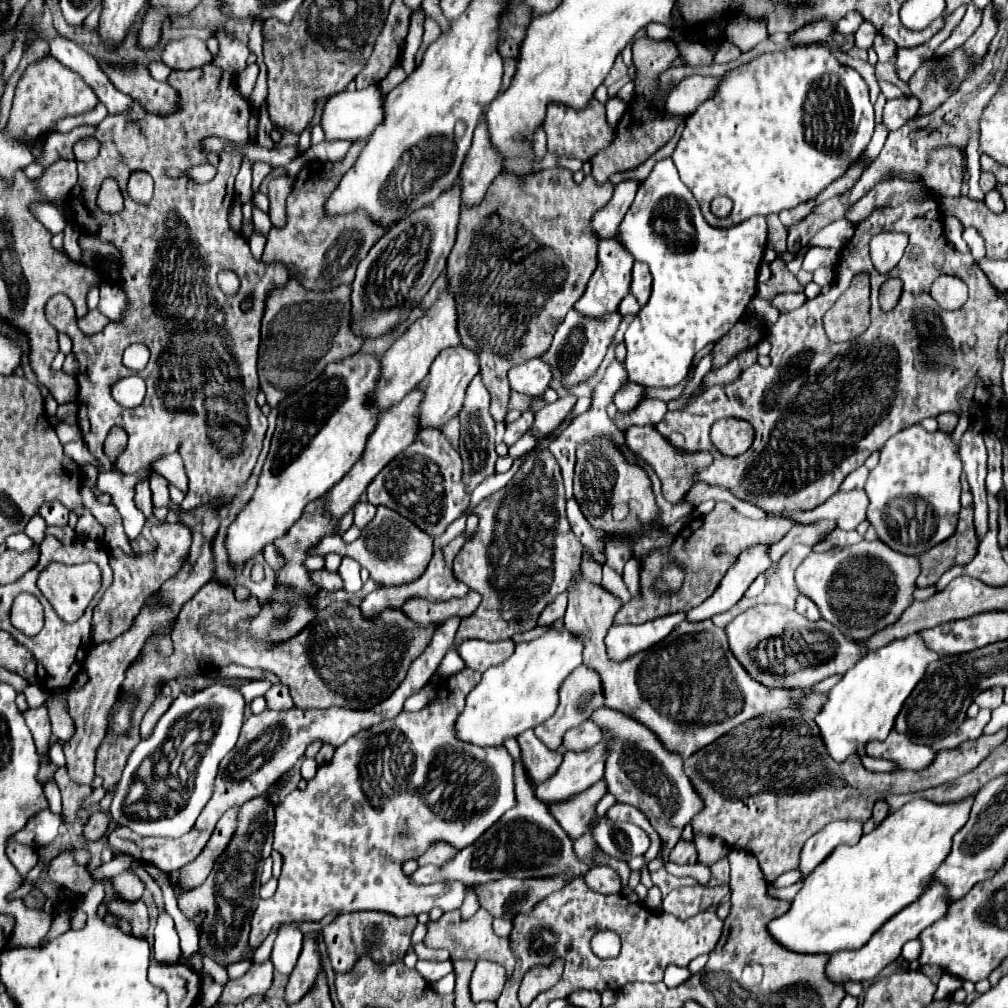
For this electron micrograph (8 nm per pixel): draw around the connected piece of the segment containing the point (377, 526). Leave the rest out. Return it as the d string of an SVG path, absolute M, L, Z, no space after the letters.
M378 506L374 520L362 530L358 540L347 544L337 536L325 537L309 551L309 556L325 556L336 552L340 556L352 556L354 560L360 562L362 568L366 568L370 572L370 578L378 586L392 586L392 584L414 582L424 574L424 570L432 558L432 544L434 544L434 538L430 534L426 534L422 528L418 528L412 520L404 518L396 510Z

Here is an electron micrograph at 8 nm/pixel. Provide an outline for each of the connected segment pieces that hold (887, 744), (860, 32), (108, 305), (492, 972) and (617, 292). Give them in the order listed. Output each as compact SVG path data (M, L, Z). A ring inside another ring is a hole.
M892 730L890 736L882 742L868 742L866 754L872 758L886 758L890 762L896 762L902 770L916 772L928 768L936 758L936 752L930 750L930 746L914 744L910 738L906 738L906 734L900 734L896 730Z
M862 22L854 36L856 36L856 46L860 46L860 48L866 48L866 50L868 50L868 48L872 46L872 42L874 42L876 28L874 28L870 22Z
M116 282L100 284L100 312L110 320L120 320L122 306L126 304L126 296L122 296L122 288Z
M478 960L472 980L470 980L470 994L474 1002L482 1000L496 1000L504 987L504 970L488 960Z
M614 238L598 240L598 268L594 270L584 296L578 300L578 304L574 304L574 308L584 316L602 316L608 310L616 310L620 300L630 294L632 264L634 258L630 258L630 254L626 254L626 250L622 250Z

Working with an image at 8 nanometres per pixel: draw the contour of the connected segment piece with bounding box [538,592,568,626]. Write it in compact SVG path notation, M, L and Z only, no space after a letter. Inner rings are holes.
M568 592L558 594L556 600L554 600L552 604L548 604L548 606L542 610L542 614L540 614L540 618L538 618L538 624L540 624L540 626L548 626L548 624L552 624L554 620L558 620L558 618L564 616L566 596L568 596Z

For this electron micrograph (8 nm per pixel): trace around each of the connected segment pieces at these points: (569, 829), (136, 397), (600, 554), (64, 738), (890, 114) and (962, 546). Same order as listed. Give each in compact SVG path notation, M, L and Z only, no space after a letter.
M600 780L582 794L578 794L578 798L570 798L570 802L562 802L562 806L550 806L550 808L554 818L558 818L558 824L566 830L566 834L570 834L570 838L578 838L592 822L594 808L604 794L606 786Z
M128 376L114 384L114 400L124 408L136 408L142 404L146 394L146 384L140 376Z
M574 496L566 500L566 514L568 514L568 522L570 522L572 532L576 534L576 538L578 538L586 548L592 550L592 554L594 554L594 558L596 558L598 562L606 562L606 558L604 558L604 548L602 548L600 542L598 542L598 532L592 530L592 526L588 524L588 520L586 520L584 514L582 514L578 502L574 502Z
M52 696L46 700L48 708L50 708L50 722L52 722L52 732L56 736L60 736L60 742L68 742L68 738L74 736L74 722L70 718L70 714L64 710L64 706L54 700Z
M913 96L888 100L883 111L882 124L888 131L895 131L917 113L919 106L919 100Z
M962 508L954 536L920 554L922 572L916 580L918 588L934 586L938 578L954 564L970 562L970 558L974 558L976 554L976 548L978 548L978 540L972 524L972 508Z

